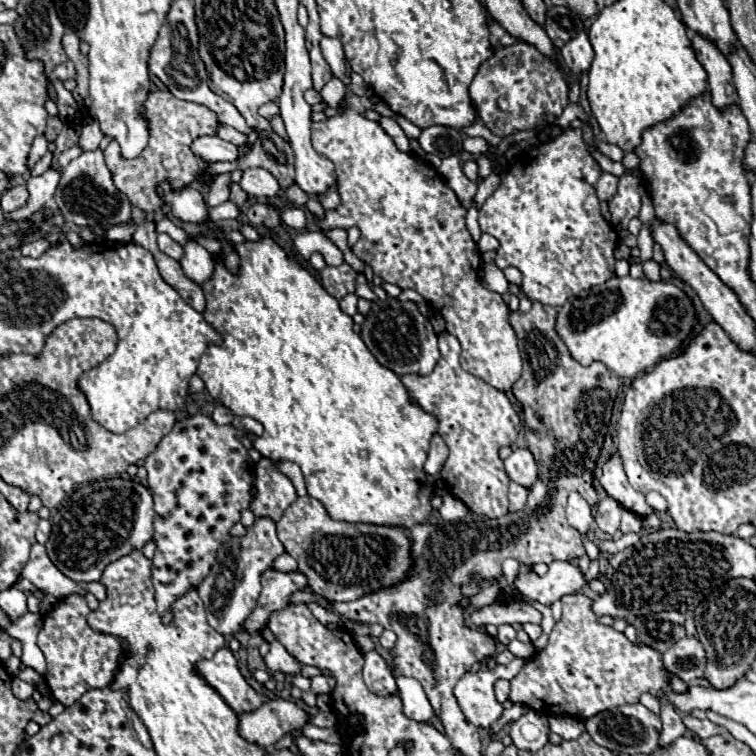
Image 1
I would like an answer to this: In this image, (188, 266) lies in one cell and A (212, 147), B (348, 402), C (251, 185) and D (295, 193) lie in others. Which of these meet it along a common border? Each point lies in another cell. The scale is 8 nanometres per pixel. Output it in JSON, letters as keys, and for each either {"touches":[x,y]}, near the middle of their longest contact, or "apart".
{"A":"apart","B":{"touches":[212,274]},"C":"apart","D":"apart"}

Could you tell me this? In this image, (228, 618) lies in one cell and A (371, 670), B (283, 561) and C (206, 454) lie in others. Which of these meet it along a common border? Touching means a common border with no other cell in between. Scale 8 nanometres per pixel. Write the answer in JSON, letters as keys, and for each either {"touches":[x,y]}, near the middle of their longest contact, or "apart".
{"A":"apart","B":{"touches":[276,558]},"C":{"touches":[216,561]}}

